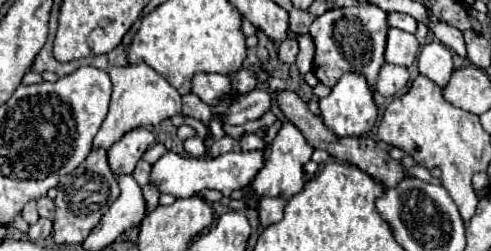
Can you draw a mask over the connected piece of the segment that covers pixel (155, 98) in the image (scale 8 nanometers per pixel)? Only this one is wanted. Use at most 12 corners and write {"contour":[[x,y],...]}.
{"contour":[[150,65],[110,67],[110,111],[94,137],[130,129],[182,113],[180,93]]}

